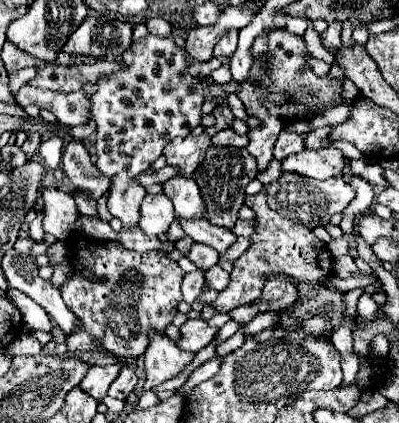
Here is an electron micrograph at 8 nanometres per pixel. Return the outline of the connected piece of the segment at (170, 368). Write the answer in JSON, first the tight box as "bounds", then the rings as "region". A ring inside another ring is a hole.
{"bounds":[144,334,196,390],"region":[[[152,334],[152,346],[148,346],[148,350],[144,352],[144,390],[152,390],[154,386],[178,376],[186,366],[192,364],[194,358],[196,354],[178,348],[166,334]]]}

